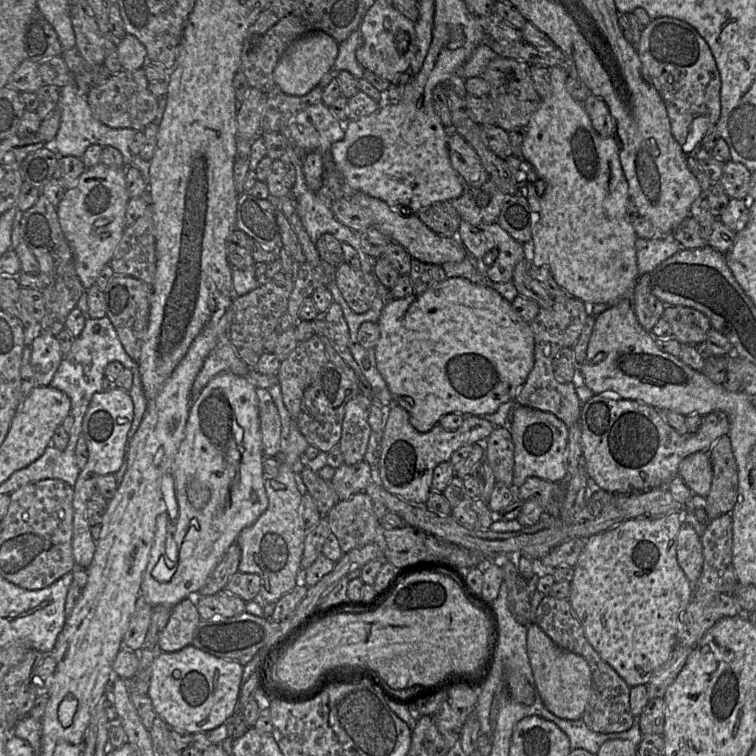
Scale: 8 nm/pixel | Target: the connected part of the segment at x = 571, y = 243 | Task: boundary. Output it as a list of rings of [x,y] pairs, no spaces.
[[[553,66],[550,68],[551,93],[549,96],[543,97],[540,106],[532,115],[526,126],[526,134],[522,145],[523,158],[528,160],[535,167],[538,179],[543,180],[546,184],[545,192],[542,195],[537,194],[534,183],[527,183],[525,190],[525,197],[533,212],[532,241],[534,245],[534,256],[532,263],[539,268],[547,270],[558,286],[565,291],[567,296],[579,299],[586,305],[605,303],[611,307],[621,299],[631,297],[636,281],[639,278],[635,249],[635,242],[638,236],[627,216],[627,202],[629,199],[628,181],[621,166],[619,147],[615,138],[613,136],[602,137],[594,130],[583,102],[575,99],[567,90],[566,70],[561,66]]]

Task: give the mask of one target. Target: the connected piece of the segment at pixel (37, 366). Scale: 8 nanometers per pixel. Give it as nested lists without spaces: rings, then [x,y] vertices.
[[[36,331],[31,344],[31,366],[36,386],[49,386],[64,355],[55,336]]]

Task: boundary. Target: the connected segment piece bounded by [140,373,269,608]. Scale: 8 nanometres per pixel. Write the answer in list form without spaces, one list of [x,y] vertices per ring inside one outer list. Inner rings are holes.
[[[223,373],[213,377],[192,401],[185,436],[173,463],[175,498],[178,506],[176,521],[171,521],[167,510],[157,516],[157,527],[145,569],[140,594],[153,607],[167,605],[174,607],[190,594],[198,594],[228,548],[236,542],[240,532],[251,526],[268,507],[264,486],[261,432],[256,388],[244,377]],[[192,481],[205,484],[210,489],[210,499],[201,509],[193,507],[187,496],[187,487]],[[167,548],[177,550],[177,569],[172,578],[164,583],[153,577],[153,570],[161,557],[167,557]]]

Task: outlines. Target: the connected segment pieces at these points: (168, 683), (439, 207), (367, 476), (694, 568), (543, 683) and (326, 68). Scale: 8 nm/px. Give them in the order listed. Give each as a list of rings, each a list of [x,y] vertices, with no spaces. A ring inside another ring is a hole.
[[[192,645],[179,651],[162,652],[152,664],[152,675],[147,695],[158,715],[178,732],[208,733],[226,723],[238,711],[244,666],[233,660],[218,658]]]
[[[440,201],[421,209],[418,218],[436,234],[457,238],[461,218],[450,201]]]
[[[365,461],[354,465],[342,464],[335,469],[335,474],[330,480],[339,500],[346,500],[365,489],[371,481],[375,480],[372,467]]]
[[[684,521],[677,535],[676,553],[678,564],[693,587],[701,575],[704,561],[703,548],[700,537]]]
[[[535,623],[528,629],[527,654],[545,707],[562,719],[581,719],[592,689],[592,671],[588,662],[582,656],[560,648]]]
[[[312,32],[300,37],[287,48],[278,61],[273,72],[275,84],[288,95],[308,94],[333,69],[338,51],[339,43],[325,32]]]

